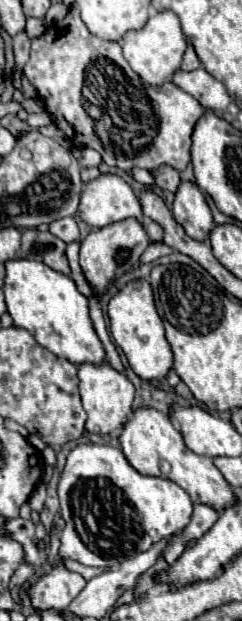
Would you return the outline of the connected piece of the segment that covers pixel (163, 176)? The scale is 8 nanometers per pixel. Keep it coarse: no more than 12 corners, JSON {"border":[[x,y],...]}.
{"border":[[170,166],[154,170],[154,182],[162,190],[176,192],[178,170]]}

